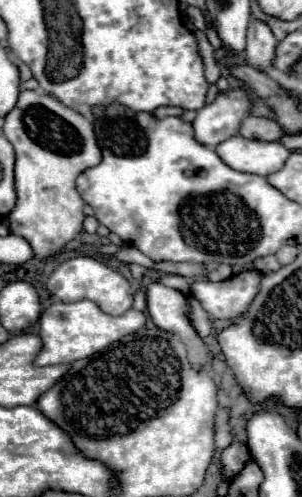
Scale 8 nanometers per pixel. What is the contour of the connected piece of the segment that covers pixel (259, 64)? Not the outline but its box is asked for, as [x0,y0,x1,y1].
[247,19,277,71]

